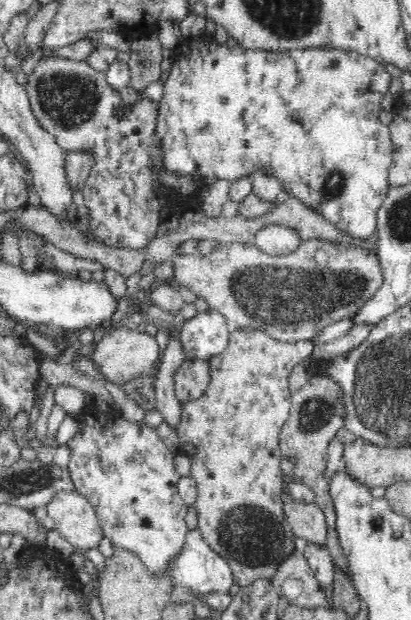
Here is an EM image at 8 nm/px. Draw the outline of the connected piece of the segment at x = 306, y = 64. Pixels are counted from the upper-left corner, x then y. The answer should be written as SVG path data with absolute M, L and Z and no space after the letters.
M197 36L184 38L180 46L172 51L172 65L170 75L166 75L163 83L163 96L157 102L157 116L154 126L154 136L158 139L162 155L162 168L170 175L191 177L214 177L218 180L234 182L248 178L256 169L267 169L281 181L285 194L302 201L305 205L322 213L326 219L334 223L336 228L360 238L372 237L377 229L377 214L386 200L389 192L388 175L392 166L394 147L391 143L389 126L378 120L380 102L388 91L392 75L384 65L375 59L355 51L330 48L300 48L295 50L251 50L242 45L232 49L218 42L206 43L206 39L197 39Z

